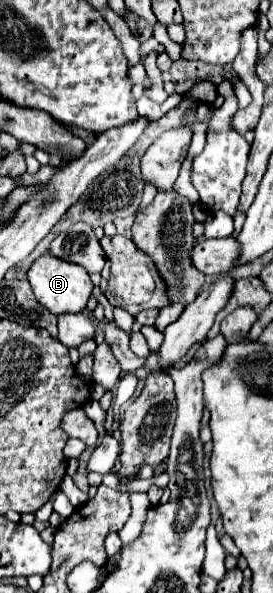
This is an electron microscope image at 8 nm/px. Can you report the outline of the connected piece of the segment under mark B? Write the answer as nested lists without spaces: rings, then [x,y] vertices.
[[[43,254],[33,262],[33,266],[27,272],[27,278],[31,282],[31,288],[35,292],[35,298],[39,304],[43,304],[49,312],[55,316],[59,314],[77,314],[83,312],[87,306],[87,300],[93,292],[93,282],[83,268],[75,264],[67,264],[65,260],[53,260],[51,254]]]

